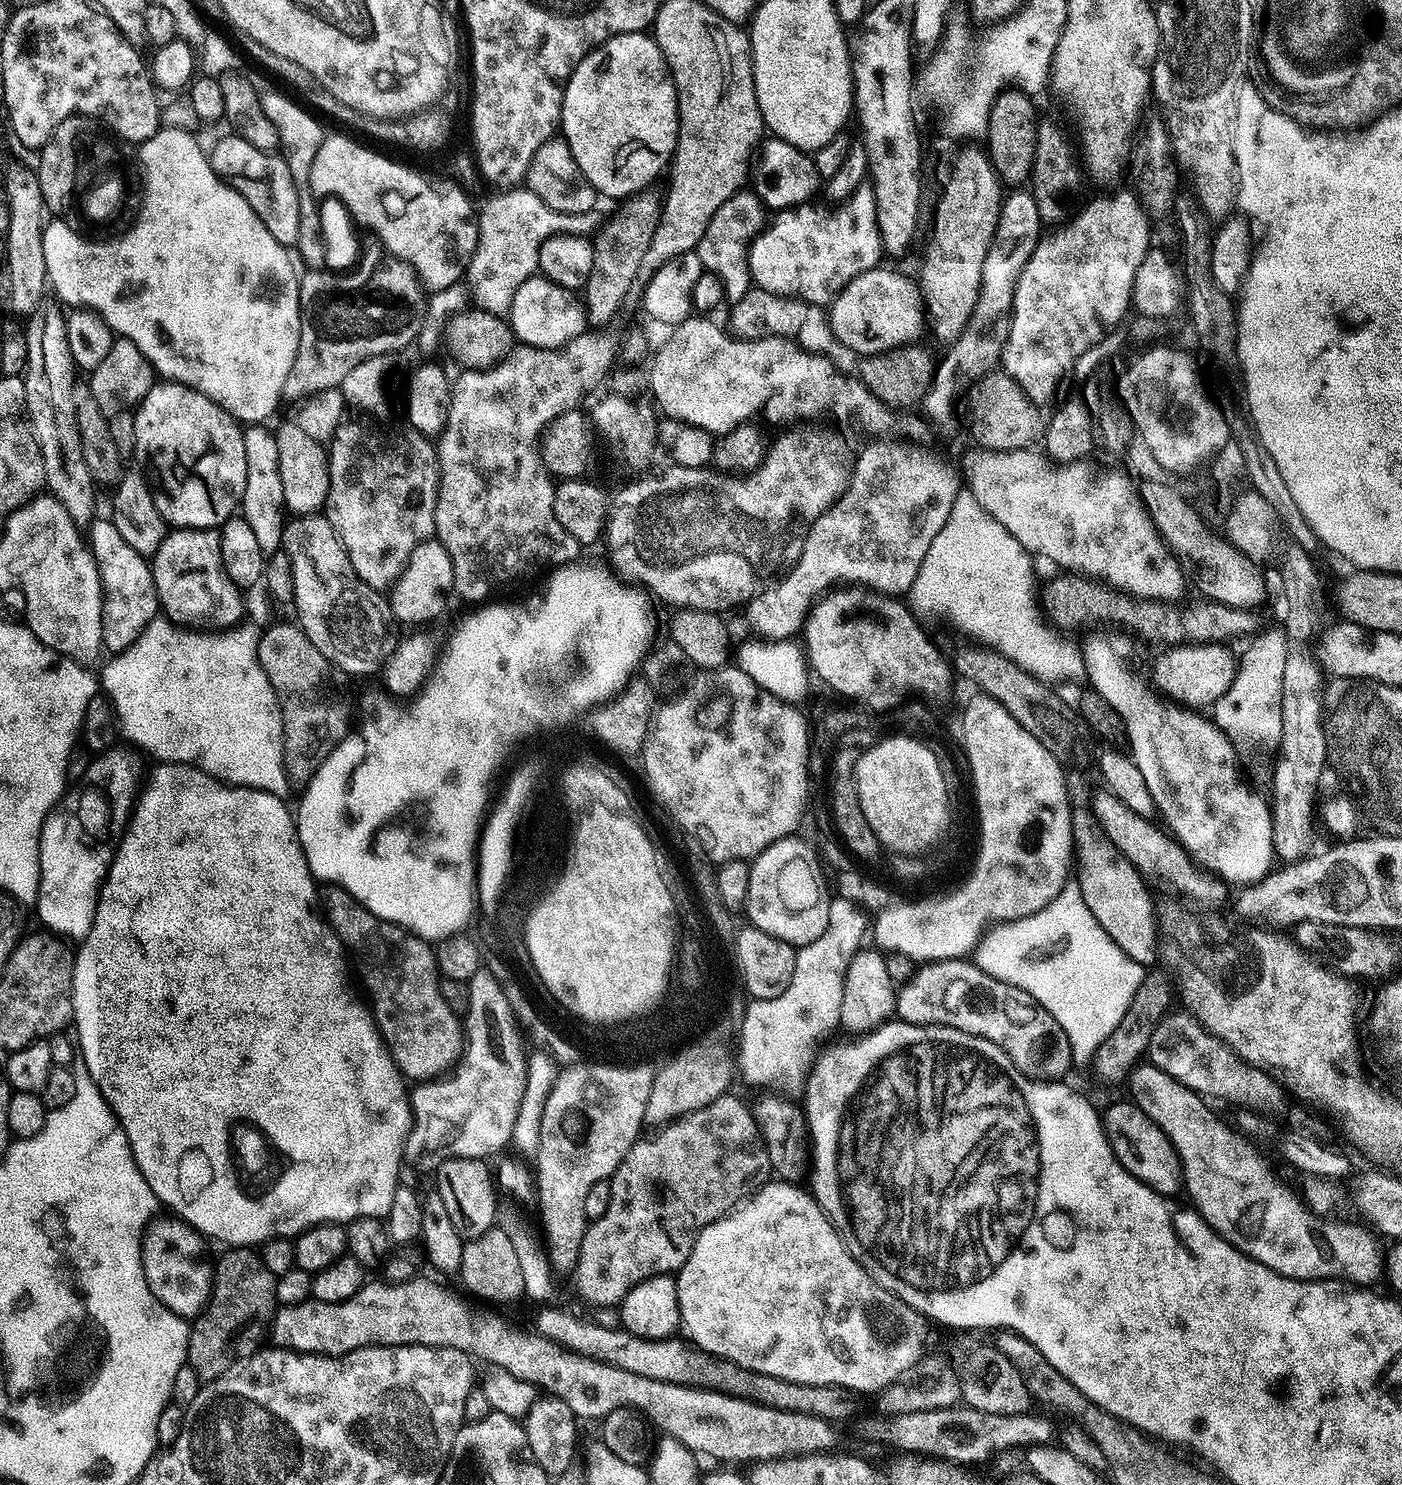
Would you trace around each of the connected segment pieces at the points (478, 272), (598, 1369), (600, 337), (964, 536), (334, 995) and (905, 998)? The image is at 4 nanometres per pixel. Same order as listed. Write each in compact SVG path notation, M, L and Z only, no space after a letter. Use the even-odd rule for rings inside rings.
M512 186L495 194L497 196L490 197L484 209L481 207L478 212L478 242L466 269L466 288L475 307L507 317L518 286L522 286L526 278L537 275L542 242L557 234L595 233L598 219L595 211L556 212L524 186Z
M377 1278L373 1284L372 1281L365 1282L358 1294L354 1294L354 1298L346 1298L346 1302L322 1302L309 1298L294 1306L277 1307L270 1325L271 1343L277 1348L293 1348L296 1352L313 1352L319 1356L341 1356L375 1344L421 1344L431 1348L462 1350L477 1361L485 1360L486 1363L492 1364L488 1366L493 1369L502 1368L514 1374L514 1378L522 1378L522 1382L530 1382L541 1393L558 1397L562 1402L566 1402L566 1406L570 1406L570 1410L581 1421L599 1421L606 1414L610 1414L610 1410L634 1408L647 1417L657 1429L660 1427L664 1436L672 1436L701 1457L713 1456L716 1460L775 1460L785 1456L805 1456L809 1452L827 1452L835 1445L832 1444L836 1440L835 1434L832 1433L833 1425L827 1420L797 1412L774 1410L770 1406L755 1404L752 1400L728 1396L724 1392L690 1388L687 1384L658 1382L654 1378L642 1378L642 1374L630 1374L630 1370L618 1370L614 1366L603 1364L601 1360L592 1360L589 1356L570 1352L531 1327L519 1328L518 1325L511 1324L506 1317L499 1316L496 1313L499 1311L481 1306L467 1295L459 1291L456 1293L454 1289L447 1288L436 1280L422 1279L389 1283L383 1278Z
M586 330L578 338L574 338L569 344L564 345L562 348L530 348L527 346L516 346L513 347L512 351L504 357L503 360L498 364L493 364L490 368L482 368L479 370L464 370L461 371L461 376L455 377L454 383L452 384L452 396L448 399L446 405L448 409L448 421L444 427L443 432L440 433L438 437L438 459L440 462L440 485L438 486L438 498L436 499L436 509L434 510L434 522L436 523L436 531L434 533L435 539L439 540L440 544L446 550L446 554L450 556L450 562L452 563L453 578L452 578L452 592L455 595L460 595L464 600L480 600L476 602L484 602L489 599L488 596L492 592L492 588L500 588L503 584L508 584L511 580L520 580L523 576L528 576L532 572L532 568L548 568L547 570L555 570L563 565L571 564L573 562L579 561L581 559L580 552L582 552L582 545L576 541L574 534L566 534L566 530L562 530L562 522L558 522L558 518L554 515L554 490L556 489L556 484L554 483L553 477L548 473L548 471L542 467L540 462L540 454L538 451L538 441L544 431L547 428L550 421L554 418L558 418L562 414L567 412L575 412L581 407L580 403L584 400L584 395L587 392L592 392L596 387L603 385L607 381L614 365L618 360L618 340L608 333L608 330Z
M961 490L954 498L952 509L950 510L950 518L946 518L946 526L942 526L942 530L938 530L938 534L934 534L934 542L930 542L930 550L926 550L926 558L922 558L922 566L912 583L910 608L920 618L929 616L932 620L949 620L962 635L969 636L972 640L977 640L975 643L983 646L985 649L999 652L1000 655L1006 657L1010 662L1017 664L1022 670L1028 672L1029 675L1035 676L1037 680L1043 680L1052 686L1059 685L1059 680L1083 681L1086 676L1083 651L1079 647L1077 649L1074 648L1066 637L1059 636L1055 632L1057 629L1051 623L1048 625L1040 617L1041 601L1038 599L1038 584L1036 588L1036 572L1032 569L1032 562L1034 562L1033 557L1019 544L1018 539L1011 536L986 509L979 505L979 502L975 500L974 494L969 490Z
M160 762L155 766L157 768L153 770L152 777L150 777L150 772L132 809L132 818L129 820L127 828L124 829L124 837L116 848L116 857L112 859L108 879L100 888L94 922L90 926L90 930L84 935L84 939L79 941L74 952L72 962L72 1020L74 1021L74 1028L76 1024L74 1036L78 1041L79 1055L84 1061L90 1078L96 1083L98 1090L112 1108L112 1113L118 1118L118 1122L128 1139L130 1150L134 1154L134 1162L138 1166L138 1170L142 1170L142 1178L146 1178L150 1190L154 1190L157 1201L163 1207L165 1204L166 1207L173 1208L176 1211L173 1213L179 1219L187 1222L191 1228L195 1228L201 1236L209 1241L221 1240L224 1246L259 1246L264 1241L273 1238L295 1238L313 1224L344 1224L363 1216L387 1217L390 1202L394 1202L394 1190L401 1187L402 1184L400 1164L405 1163L404 1143L412 1129L410 1088L406 1083L406 1077L394 1062L392 1053L384 1045L384 1038L381 1036L379 1028L376 1027L376 1020L371 1014L369 1005L363 999L360 1001L356 997L355 990L352 989L352 980L348 977L350 964L346 959L346 949L318 907L318 884L300 845L293 809L287 808L284 805L285 801L279 796L262 790L238 788L234 784L225 784L224 781L215 780L213 776L206 775L200 768L194 768L190 764Z
M971 959L937 960L917 967L912 978L899 985L895 1015L905 1024L945 1024L966 1034L994 1042L1029 1080L1060 1082L1074 1068L1072 1047L1053 1016L1036 1016L1038 1005L1026 990L1010 986L983 972Z

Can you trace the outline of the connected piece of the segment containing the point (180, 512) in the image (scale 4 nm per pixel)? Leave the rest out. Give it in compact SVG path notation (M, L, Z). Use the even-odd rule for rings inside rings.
M157 382L135 409L132 429L136 439L134 456L135 459L140 459L139 467L152 489L154 506L158 506L162 518L173 529L219 529L239 509L240 500L246 490L244 428L240 421L222 410L222 406L210 402L206 394L187 388L185 384Z

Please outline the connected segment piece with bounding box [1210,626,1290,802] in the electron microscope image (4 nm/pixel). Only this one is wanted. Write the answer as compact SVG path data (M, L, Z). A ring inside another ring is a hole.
M1280 626L1264 630L1253 638L1249 639L1251 642L1242 654L1239 653L1234 680L1229 690L1212 705L1210 714L1213 723L1230 741L1252 789L1260 798L1270 802L1273 798L1276 753L1281 747L1283 734L1286 734L1283 701L1285 670L1290 663L1290 643Z

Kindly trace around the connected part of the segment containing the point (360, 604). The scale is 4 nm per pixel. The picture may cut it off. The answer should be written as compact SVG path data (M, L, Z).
M313 514L289 519L284 526L282 548L288 553L290 566L294 570L294 609L296 608L296 616L300 619L296 619L298 627L306 638L341 673L353 672L356 676L368 676L376 671L379 673L387 665L398 643L392 606L385 597L384 600L380 597L383 595L377 589L362 582L362 578L358 578L334 526L330 526L328 517Z

